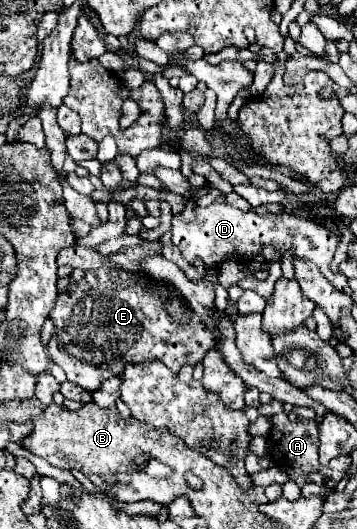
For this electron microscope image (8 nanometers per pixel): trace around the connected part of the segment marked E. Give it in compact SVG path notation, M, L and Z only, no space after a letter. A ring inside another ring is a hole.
M110 268L86 272L86 276L80 282L70 284L62 294L58 294L56 306L50 312L52 320L56 322L56 328L54 328L54 336L48 342L48 354L52 362L56 362L66 372L70 382L94 392L100 388L104 380L120 376L126 364L148 362L148 360L160 360L174 374L178 374L178 370L184 364L194 366L196 362L204 358L204 354L210 348L214 348L214 334L200 324L200 318L196 314L192 314L188 328L178 328L178 324L174 324L170 316L166 314L164 300L158 294L144 292L146 290L144 282L120 288L110 282L108 274L110 274Z

